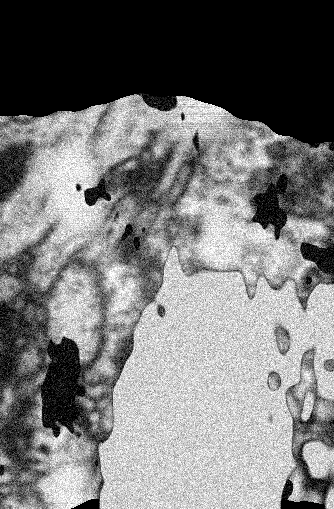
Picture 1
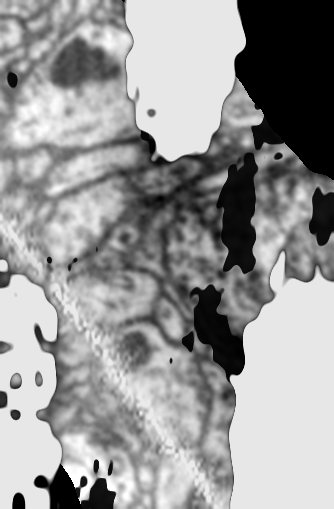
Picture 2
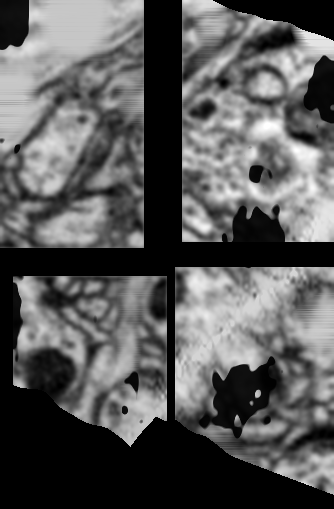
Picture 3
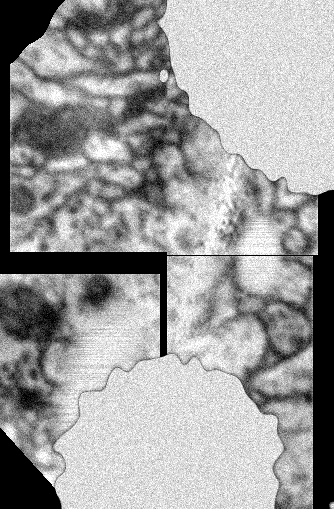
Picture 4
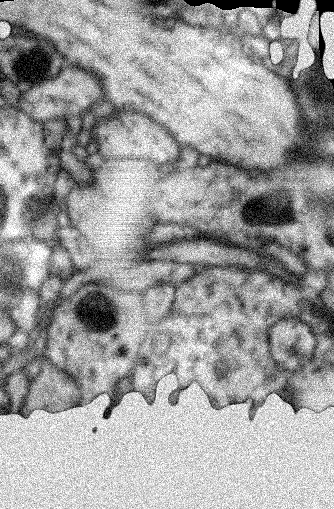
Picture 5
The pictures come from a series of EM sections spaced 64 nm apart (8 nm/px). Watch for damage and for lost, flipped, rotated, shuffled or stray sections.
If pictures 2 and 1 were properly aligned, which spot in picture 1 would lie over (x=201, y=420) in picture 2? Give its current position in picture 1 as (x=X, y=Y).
(x=294, y=392)

